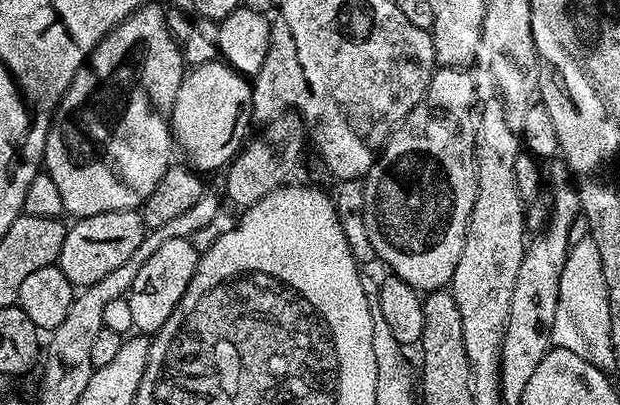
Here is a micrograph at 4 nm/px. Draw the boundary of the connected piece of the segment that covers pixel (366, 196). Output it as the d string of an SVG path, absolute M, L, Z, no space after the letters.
M439 66L424 97L391 133L361 184L363 223L377 262L383 263L393 278L403 279L419 293L443 290L454 278L460 253L464 249L466 226L476 201L474 133L477 107L478 94L473 74L461 67Z

